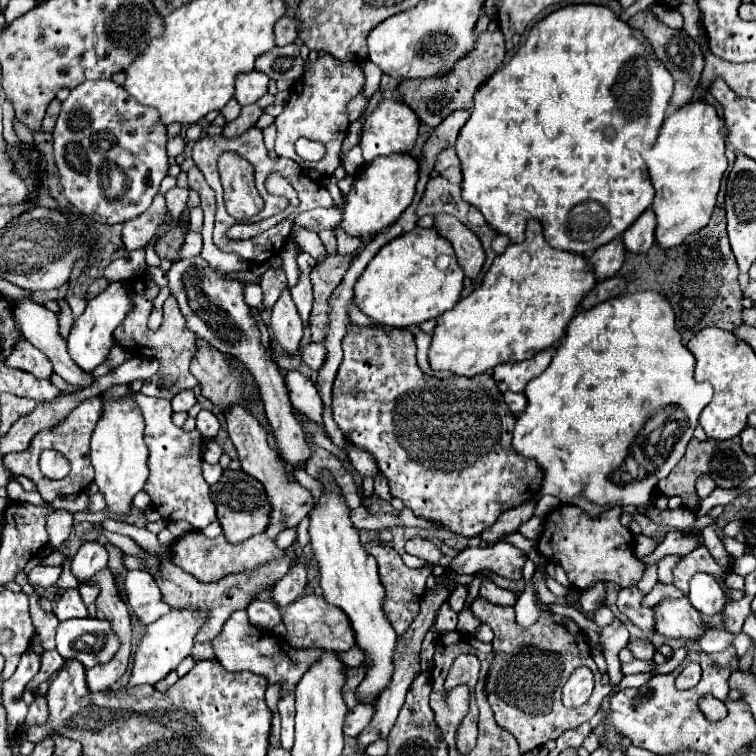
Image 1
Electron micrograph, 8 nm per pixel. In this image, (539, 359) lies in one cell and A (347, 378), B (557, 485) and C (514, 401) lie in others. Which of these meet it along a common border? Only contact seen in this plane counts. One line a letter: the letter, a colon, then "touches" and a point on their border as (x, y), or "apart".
A: touches (496, 383)
B: touches (541, 372)
C: touches (513, 392)

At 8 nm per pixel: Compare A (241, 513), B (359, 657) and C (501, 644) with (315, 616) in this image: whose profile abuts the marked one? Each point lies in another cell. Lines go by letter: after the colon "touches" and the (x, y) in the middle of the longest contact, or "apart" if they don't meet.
A: apart
B: touches (347, 650)
C: apart

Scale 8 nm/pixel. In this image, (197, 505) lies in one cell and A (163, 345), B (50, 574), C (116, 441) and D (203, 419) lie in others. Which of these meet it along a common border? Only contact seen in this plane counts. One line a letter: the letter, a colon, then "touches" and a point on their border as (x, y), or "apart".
A: touches (154, 397)
B: apart
C: touches (143, 439)
D: touches (201, 433)

